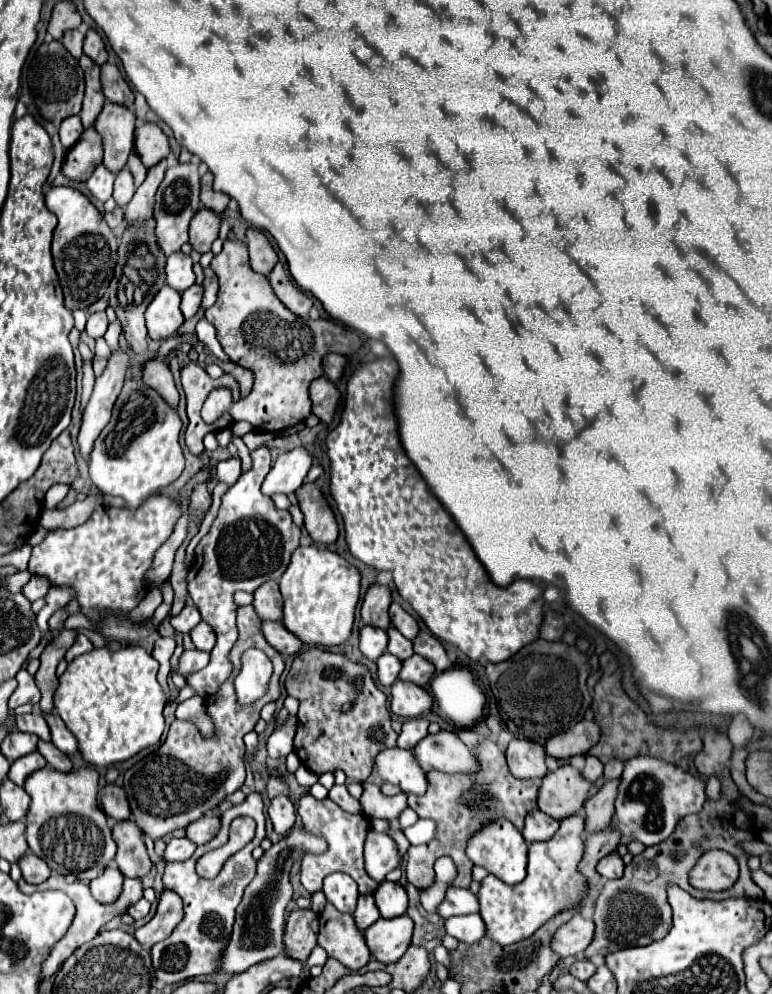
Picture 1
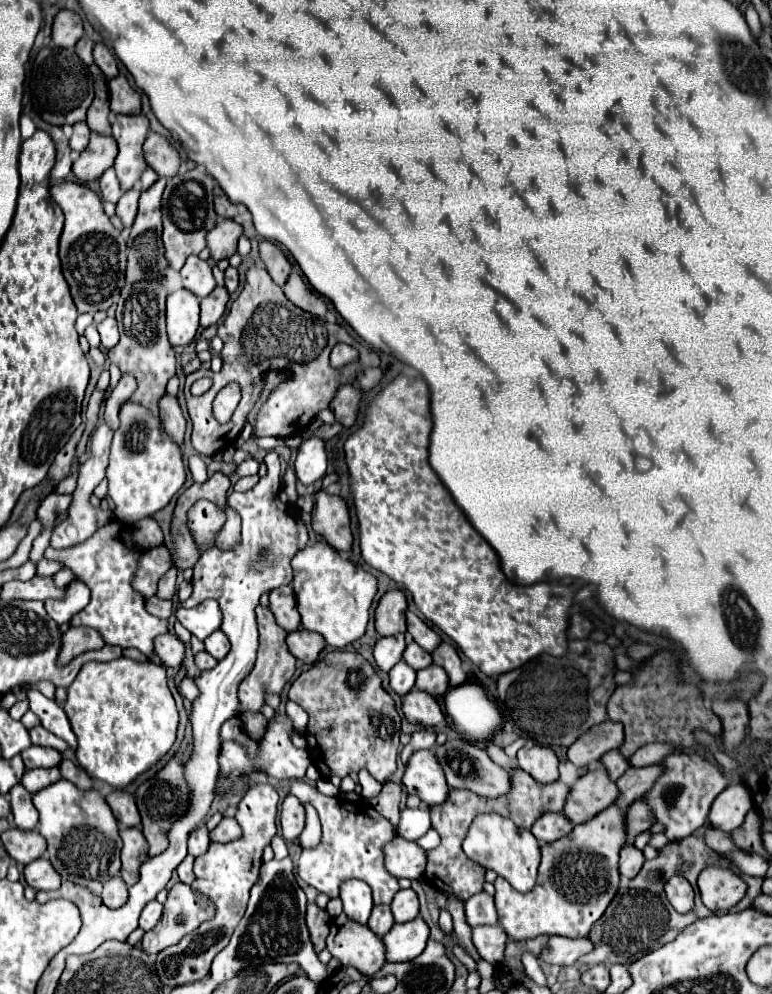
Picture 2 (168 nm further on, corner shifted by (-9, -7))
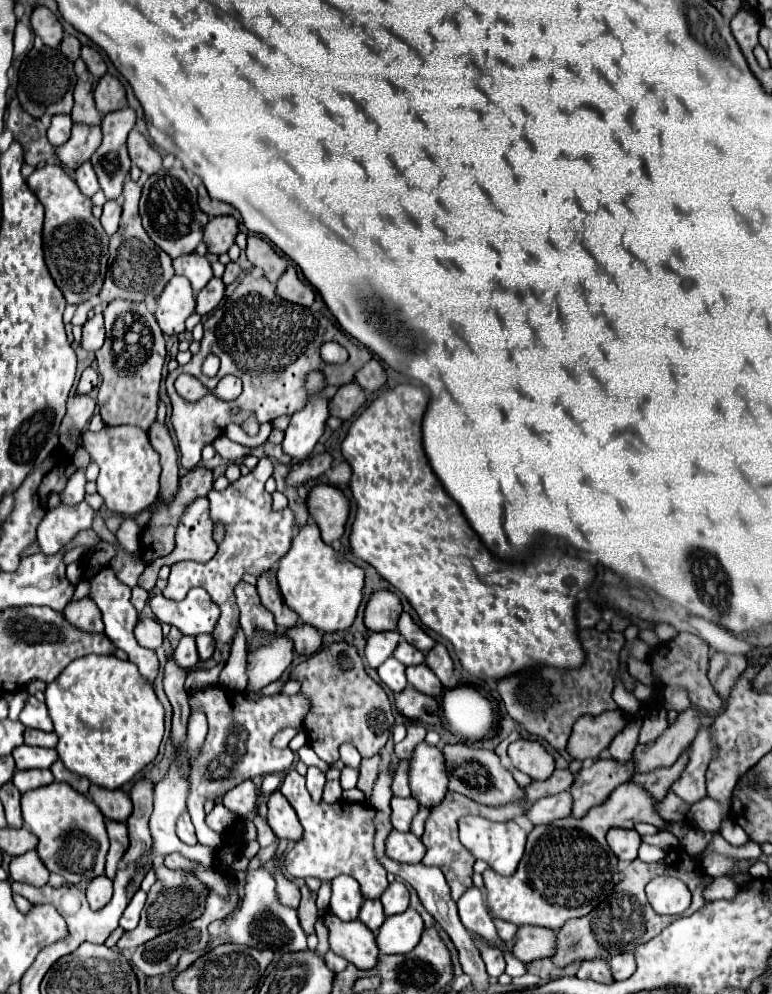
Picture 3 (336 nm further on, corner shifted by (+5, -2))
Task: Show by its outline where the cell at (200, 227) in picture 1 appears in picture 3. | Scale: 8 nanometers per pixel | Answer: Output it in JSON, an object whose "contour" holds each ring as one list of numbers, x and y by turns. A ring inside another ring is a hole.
{"contour":[[217,216,209,220,203,232,203,242,207,244,207,252,211,254,225,254,229,246,235,242,239,232,239,222,233,216]]}

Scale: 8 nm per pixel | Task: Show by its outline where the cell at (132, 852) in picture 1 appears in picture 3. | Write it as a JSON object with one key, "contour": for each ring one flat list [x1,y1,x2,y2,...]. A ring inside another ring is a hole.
{"contour":[[109,822,107,824,107,832,109,832,109,840,111,840,111,848,107,854,107,866,105,866,105,874,107,878,115,878,117,868,119,868,119,860,123,858,125,850,129,848,129,838,127,838,127,826,123,822]]}

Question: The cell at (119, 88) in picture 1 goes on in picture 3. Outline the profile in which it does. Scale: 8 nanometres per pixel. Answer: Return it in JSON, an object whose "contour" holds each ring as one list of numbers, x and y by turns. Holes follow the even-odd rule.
{"contour":[[105,74,95,86,95,102,101,114,109,114,109,112,125,108,127,100,125,100,123,84,115,76]]}

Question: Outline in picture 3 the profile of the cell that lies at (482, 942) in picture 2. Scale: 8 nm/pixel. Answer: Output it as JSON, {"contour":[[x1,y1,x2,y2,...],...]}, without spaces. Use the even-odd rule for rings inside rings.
{"contour":[[473,934,473,942,475,942,477,950,481,952,481,958,483,958,485,966,487,966,487,974,493,976,493,978,501,976,503,970,505,970,505,960,503,960,501,950,495,948,495,946,485,944,485,940,483,940,479,934]]}

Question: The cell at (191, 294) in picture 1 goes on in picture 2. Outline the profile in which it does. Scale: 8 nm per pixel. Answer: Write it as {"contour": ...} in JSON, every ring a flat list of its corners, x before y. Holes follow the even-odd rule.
{"contour":[[217,287,209,297,201,299,201,327,203,329,209,325,215,325,223,317,227,301,229,301,229,293,225,287]]}

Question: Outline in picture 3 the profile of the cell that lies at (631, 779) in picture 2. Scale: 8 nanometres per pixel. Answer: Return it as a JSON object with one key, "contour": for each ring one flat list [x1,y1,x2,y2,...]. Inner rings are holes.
{"contour":[[689,708,679,714,677,722,661,734,655,742,637,746,633,752,633,764,637,774,645,774,657,768,673,766,679,754,691,744,691,740,697,736,699,730,699,712,695,708]]}

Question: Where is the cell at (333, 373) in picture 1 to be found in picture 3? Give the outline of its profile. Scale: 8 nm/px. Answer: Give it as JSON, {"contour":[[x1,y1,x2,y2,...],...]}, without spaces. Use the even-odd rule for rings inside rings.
{"contour":[[371,360,369,364,365,364,357,374,355,374,355,382,367,390,367,392,375,392,377,388,381,388,385,384,385,370,377,360]]}

